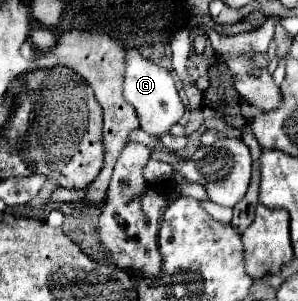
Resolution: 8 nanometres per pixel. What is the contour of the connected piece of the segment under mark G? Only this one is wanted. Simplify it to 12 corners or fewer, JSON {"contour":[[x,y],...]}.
{"contour":[[126,48],[124,100],[162,136],[184,114],[166,68]]}

